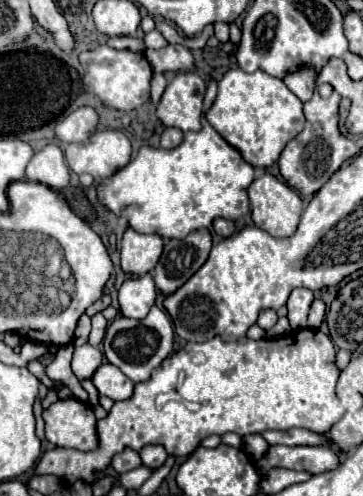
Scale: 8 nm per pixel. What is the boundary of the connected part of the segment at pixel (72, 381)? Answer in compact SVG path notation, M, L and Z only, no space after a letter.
M72 343L62 345L62 347L58 349L56 357L52 359L52 363L46 365L46 371L48 371L48 375L50 375L54 381L66 385L66 387L74 393L76 399L80 399L80 401L88 401L88 393L82 389L78 377L72 373L72 349L74 349Z

